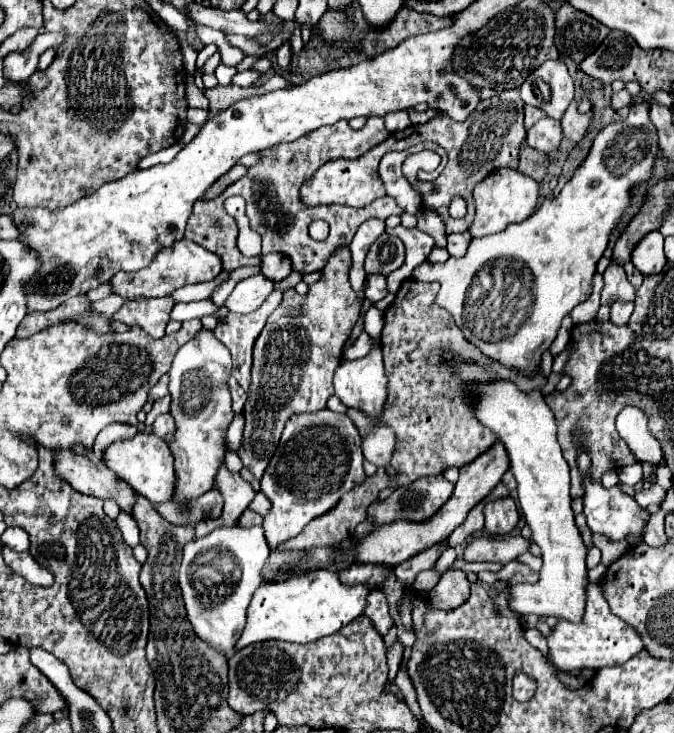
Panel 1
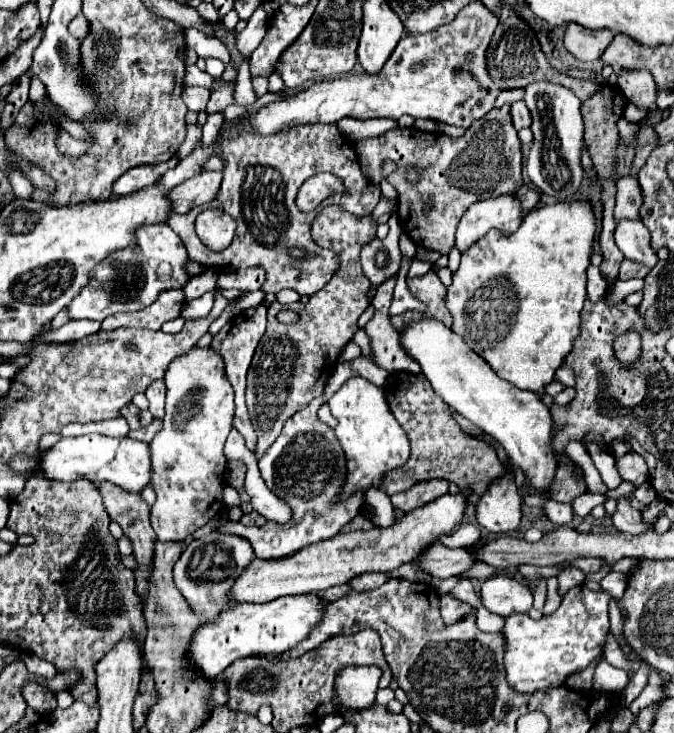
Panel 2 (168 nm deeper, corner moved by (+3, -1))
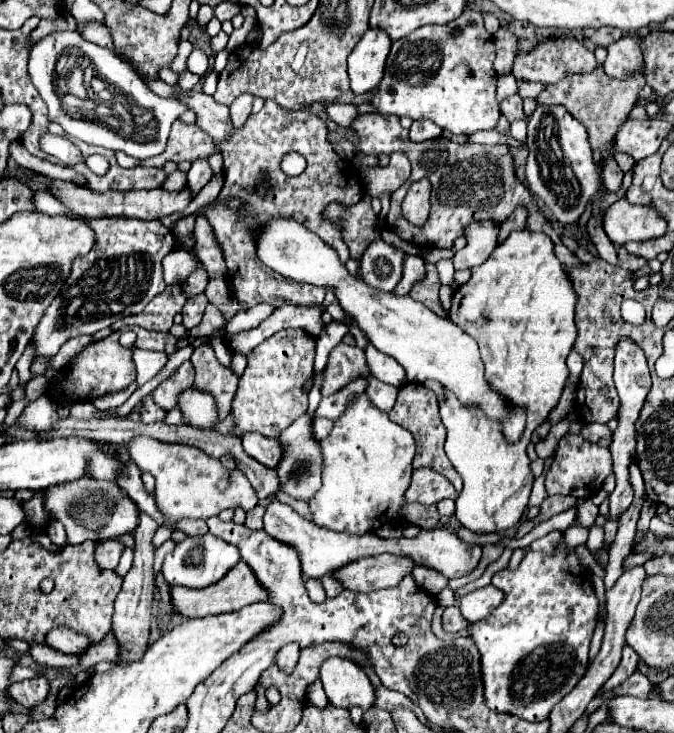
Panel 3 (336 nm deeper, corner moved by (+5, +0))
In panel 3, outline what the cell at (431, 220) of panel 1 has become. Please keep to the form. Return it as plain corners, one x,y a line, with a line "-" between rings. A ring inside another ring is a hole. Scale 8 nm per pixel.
441,259
436,264
436,269
442,284
451,286
455,291
459,285
454,281
455,268
451,259

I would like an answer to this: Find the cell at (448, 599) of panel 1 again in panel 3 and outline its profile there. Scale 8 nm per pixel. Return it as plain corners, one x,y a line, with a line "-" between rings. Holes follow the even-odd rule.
449,606
449,608
445,608
445,612
443,612
443,630
445,630
445,632
449,632
449,634
459,634
461,630
467,628
467,624
469,624
469,622
463,618
459,606

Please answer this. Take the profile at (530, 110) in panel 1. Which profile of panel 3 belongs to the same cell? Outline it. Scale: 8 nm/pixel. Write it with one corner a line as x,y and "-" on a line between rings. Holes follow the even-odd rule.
515,94
511,98
505,98
505,102
501,102
501,112
507,116
509,122
527,120
527,114
523,112
523,104
521,104
521,96
519,94

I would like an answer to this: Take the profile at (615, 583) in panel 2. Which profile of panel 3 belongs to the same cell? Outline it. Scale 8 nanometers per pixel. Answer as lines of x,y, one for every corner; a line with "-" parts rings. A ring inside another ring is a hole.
630,553
623,562
623,570
627,571
635,566
643,565
647,560
652,559
649,554
633,554

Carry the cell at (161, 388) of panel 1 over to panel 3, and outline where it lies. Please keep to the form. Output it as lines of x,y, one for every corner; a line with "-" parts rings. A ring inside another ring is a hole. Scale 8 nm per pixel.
145,396
145,398
141,400
141,410
139,410
139,414
141,414
141,420
143,420
143,422
159,422
159,420
165,418
167,412
165,412
163,408
159,408
159,406
153,402
151,396

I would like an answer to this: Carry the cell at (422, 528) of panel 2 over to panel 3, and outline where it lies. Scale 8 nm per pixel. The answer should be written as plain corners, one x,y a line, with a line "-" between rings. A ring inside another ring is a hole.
241,560
235,564
235,570
231,570
231,574
227,574
227,578
221,578
219,582
215,582
215,586
207,586
203,590
173,586
171,598
175,598
175,610
179,610
179,614
183,614
187,618
203,618
207,614
233,612
233,610
239,610
239,608
255,604
255,602
267,602
269,592
261,586
261,582
253,574
253,570

